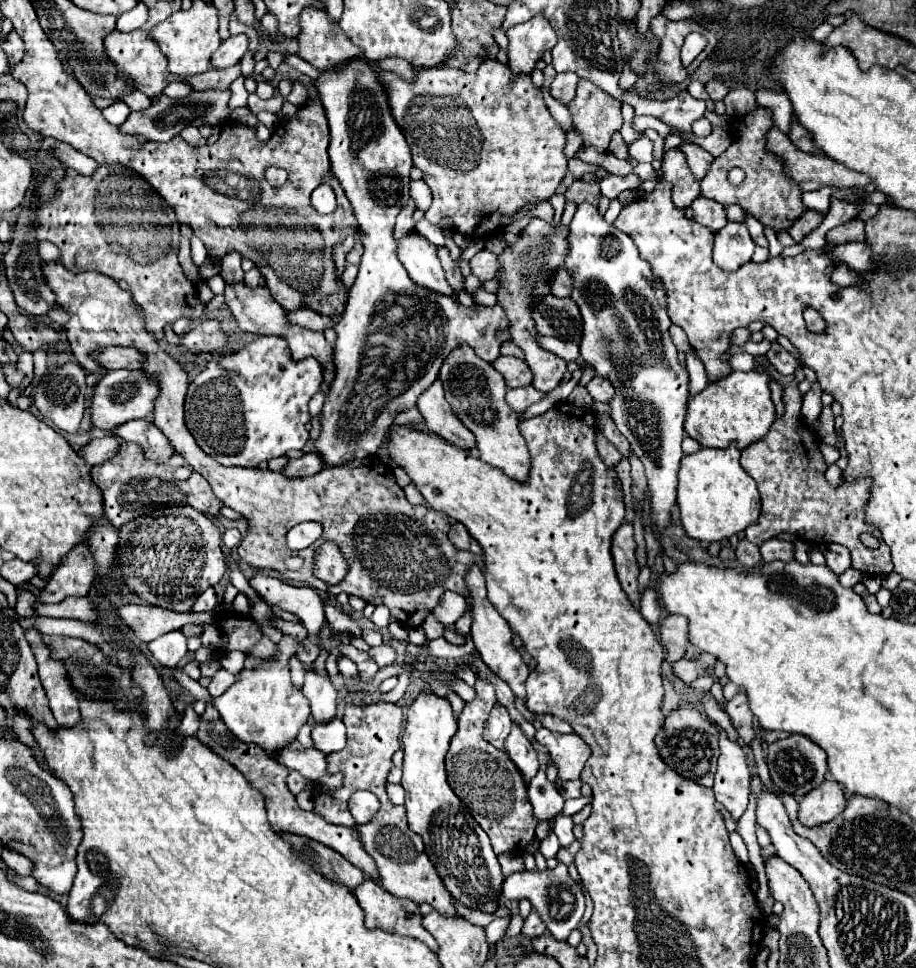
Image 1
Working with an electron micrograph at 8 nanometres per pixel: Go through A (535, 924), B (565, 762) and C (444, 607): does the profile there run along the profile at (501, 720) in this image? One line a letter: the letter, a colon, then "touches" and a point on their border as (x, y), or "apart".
A: apart
B: apart
C: apart

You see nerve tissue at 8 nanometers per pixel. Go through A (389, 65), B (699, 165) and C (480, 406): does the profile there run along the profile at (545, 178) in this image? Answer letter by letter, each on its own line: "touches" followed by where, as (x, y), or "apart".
A: touches (397, 75)
B: apart
C: apart

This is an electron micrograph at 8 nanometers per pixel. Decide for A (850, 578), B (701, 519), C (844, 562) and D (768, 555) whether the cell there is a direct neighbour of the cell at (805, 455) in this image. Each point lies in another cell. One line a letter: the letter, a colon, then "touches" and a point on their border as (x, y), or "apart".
A: touches (858, 570)
B: touches (756, 489)
C: touches (842, 545)
D: touches (767, 539)

